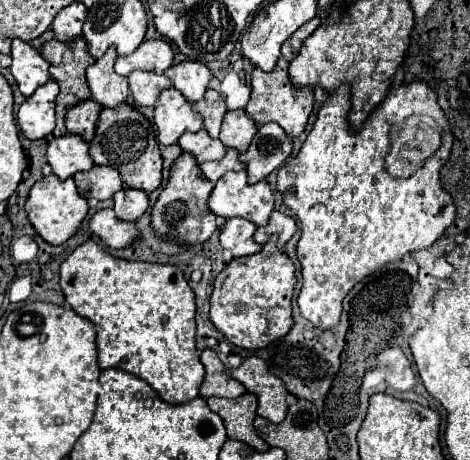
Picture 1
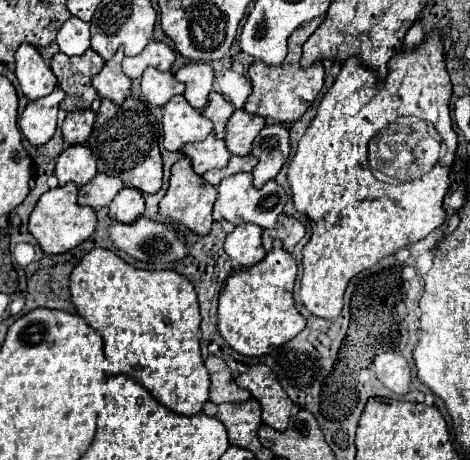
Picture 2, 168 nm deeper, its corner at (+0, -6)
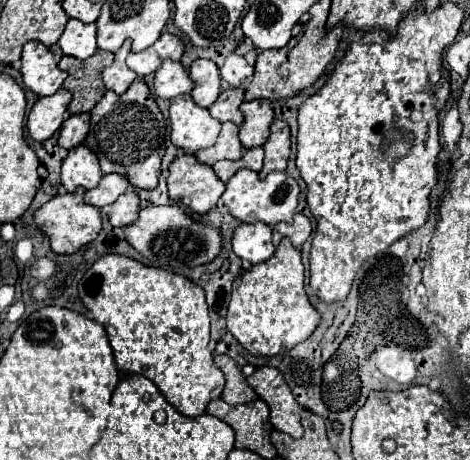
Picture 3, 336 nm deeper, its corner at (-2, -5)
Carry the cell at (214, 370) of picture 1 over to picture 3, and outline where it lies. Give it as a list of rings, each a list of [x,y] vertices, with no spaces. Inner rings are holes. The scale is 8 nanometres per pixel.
[[[215,355],[215,365],[223,371],[227,383],[225,389],[221,393],[221,399],[229,405],[239,405],[239,403],[249,403],[253,399],[257,399],[257,393],[247,385],[241,369],[237,367],[237,363],[227,357],[227,355]]]

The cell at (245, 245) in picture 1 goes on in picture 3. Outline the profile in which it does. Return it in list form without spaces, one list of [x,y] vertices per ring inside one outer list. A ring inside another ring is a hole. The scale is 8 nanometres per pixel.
[[[241,223],[233,233],[231,247],[239,259],[249,261],[251,265],[263,263],[275,253],[271,243],[271,227],[265,223]]]

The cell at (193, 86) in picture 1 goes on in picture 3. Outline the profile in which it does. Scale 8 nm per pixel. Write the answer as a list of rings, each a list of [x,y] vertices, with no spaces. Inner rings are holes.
[[[197,59],[189,67],[189,77],[195,81],[195,89],[191,91],[193,101],[199,107],[209,107],[221,93],[219,67],[209,59]]]

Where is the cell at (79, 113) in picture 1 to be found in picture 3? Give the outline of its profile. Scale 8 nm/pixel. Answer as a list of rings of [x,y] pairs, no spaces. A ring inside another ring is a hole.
[[[79,113],[79,115],[69,115],[65,119],[65,123],[61,125],[59,131],[59,145],[65,149],[77,147],[85,141],[87,133],[89,133],[89,123],[91,123],[91,115],[89,113]]]

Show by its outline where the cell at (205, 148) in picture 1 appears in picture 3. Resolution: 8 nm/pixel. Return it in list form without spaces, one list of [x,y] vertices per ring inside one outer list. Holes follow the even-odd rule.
[[[223,123],[221,127],[221,133],[217,137],[217,143],[213,147],[207,147],[207,149],[201,149],[195,153],[197,161],[199,163],[205,163],[205,165],[213,165],[217,161],[223,161],[223,159],[229,159],[229,161],[237,161],[241,159],[243,155],[243,145],[239,143],[239,127],[233,125],[233,123]]]

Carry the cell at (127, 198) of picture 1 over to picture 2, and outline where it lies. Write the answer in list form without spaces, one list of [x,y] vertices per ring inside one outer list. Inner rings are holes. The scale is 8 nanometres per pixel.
[[[123,188],[109,204],[109,218],[113,222],[135,222],[145,210],[143,194],[135,188]]]

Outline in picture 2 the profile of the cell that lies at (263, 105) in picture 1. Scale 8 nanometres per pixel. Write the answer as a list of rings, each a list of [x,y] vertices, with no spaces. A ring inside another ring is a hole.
[[[323,16],[309,20],[307,24],[299,26],[289,40],[289,54],[287,58],[279,64],[279,66],[267,66],[261,60],[253,62],[249,68],[249,78],[253,84],[253,92],[245,102],[245,110],[251,114],[259,114],[263,118],[271,118],[275,122],[287,124],[287,122],[295,122],[299,120],[305,110],[311,106],[311,102],[317,98],[319,90],[323,88],[323,76],[325,76],[325,68],[321,62],[303,68],[301,66],[301,48],[307,42],[307,38],[317,30],[317,26],[323,22]]]

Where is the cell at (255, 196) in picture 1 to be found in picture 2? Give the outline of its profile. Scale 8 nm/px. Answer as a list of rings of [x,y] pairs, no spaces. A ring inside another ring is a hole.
[[[233,174],[229,178],[223,178],[219,184],[219,198],[215,202],[213,216],[215,220],[229,220],[233,224],[253,222],[259,224],[261,228],[275,228],[279,216],[283,214],[285,204],[287,204],[287,192],[275,180],[267,182],[263,188],[255,188],[251,174]]]

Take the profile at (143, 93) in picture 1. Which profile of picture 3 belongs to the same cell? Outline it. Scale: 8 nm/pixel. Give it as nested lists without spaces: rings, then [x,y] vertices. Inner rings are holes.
[[[165,59],[165,63],[161,63],[161,67],[155,71],[153,89],[161,99],[175,99],[183,93],[191,93],[193,81],[179,61]]]

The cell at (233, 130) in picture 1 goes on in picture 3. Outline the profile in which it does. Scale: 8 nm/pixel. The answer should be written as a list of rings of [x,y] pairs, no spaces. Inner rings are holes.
[[[249,101],[241,105],[241,113],[245,117],[245,123],[239,131],[241,145],[245,149],[261,147],[265,139],[269,137],[269,125],[273,123],[273,109],[269,101]]]

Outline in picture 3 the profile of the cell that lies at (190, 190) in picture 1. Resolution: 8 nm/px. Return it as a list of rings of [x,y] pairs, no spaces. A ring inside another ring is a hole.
[[[195,155],[177,157],[169,167],[171,201],[189,207],[197,215],[209,213],[225,191],[225,183],[217,179],[209,165],[201,165]]]

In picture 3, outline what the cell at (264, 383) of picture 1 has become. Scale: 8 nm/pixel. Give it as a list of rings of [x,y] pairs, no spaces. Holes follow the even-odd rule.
[[[259,367],[251,377],[247,377],[247,383],[257,391],[257,395],[269,405],[271,409],[271,425],[277,431],[283,431],[291,437],[301,437],[301,407],[295,401],[293,393],[289,391],[289,385],[283,381],[283,375],[273,367]]]

